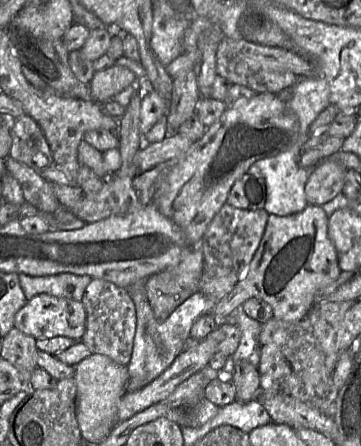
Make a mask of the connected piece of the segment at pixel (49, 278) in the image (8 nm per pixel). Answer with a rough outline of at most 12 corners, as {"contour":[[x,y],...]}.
{"contour":[[18,274],[27,300],[48,293],[81,301],[93,278]]}

